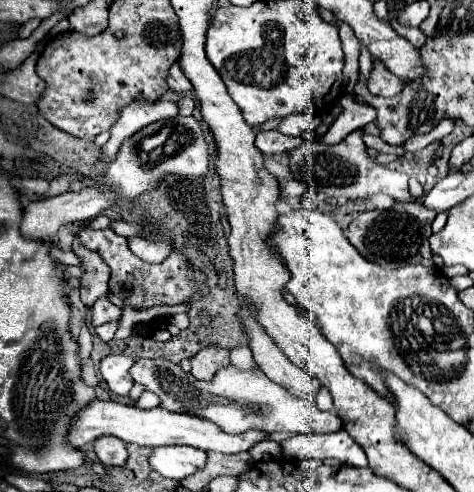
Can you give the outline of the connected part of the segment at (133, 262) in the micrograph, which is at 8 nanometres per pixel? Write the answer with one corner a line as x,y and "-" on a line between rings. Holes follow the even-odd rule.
85,228
79,234
79,240
85,248
95,250
101,254
101,258
109,264
111,277
109,285
109,300
117,306
131,306
133,310
145,310
151,306
173,306
173,304
183,304
189,296
201,294
205,286
205,274
199,270
193,270
187,266
187,260
179,252
171,252
167,260
161,264
147,264
139,260
127,246
127,238
113,234
111,230
91,230
-
114,286
119,286
125,290
125,294
115,294
112,290

